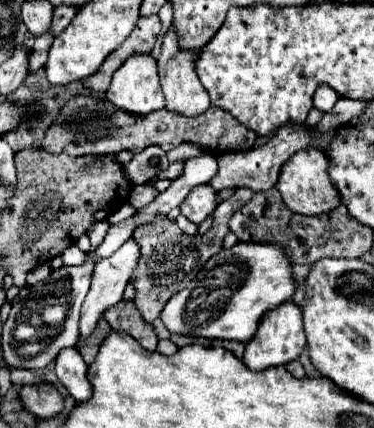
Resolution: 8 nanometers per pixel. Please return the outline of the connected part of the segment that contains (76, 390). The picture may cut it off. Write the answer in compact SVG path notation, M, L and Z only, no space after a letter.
M63 349L55 359L55 373L67 391L79 401L87 401L93 395L91 383L87 379L87 365L77 349Z

